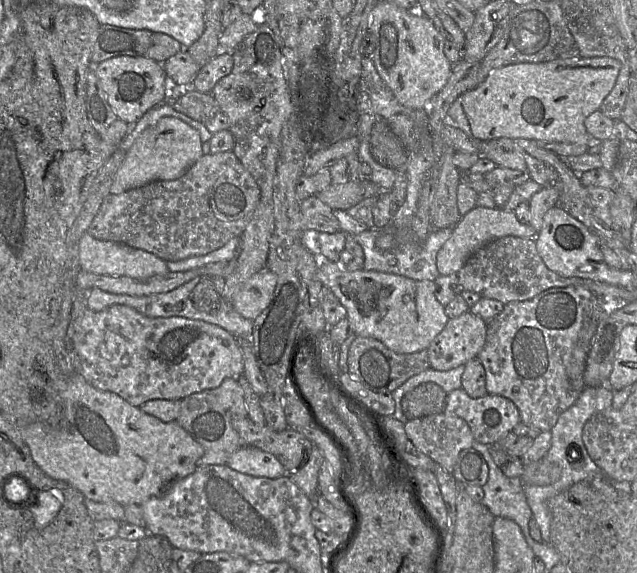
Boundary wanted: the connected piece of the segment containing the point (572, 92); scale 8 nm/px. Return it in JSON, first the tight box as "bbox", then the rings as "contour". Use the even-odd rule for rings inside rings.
{"bbox":[460,57,620,171],"contour":[[[572,57],[561,58],[540,63],[517,63],[503,66],[492,70],[486,79],[475,89],[470,90],[460,96],[460,102],[464,113],[468,119],[472,136],[480,141],[489,141],[499,138],[509,139],[527,139],[533,141],[548,141],[548,142],[568,142],[568,143],[586,143],[589,146],[587,153],[597,153],[600,157],[602,168],[611,171],[617,161],[620,141],[617,138],[609,138],[598,140],[591,137],[585,127],[584,120],[592,112],[599,110],[599,107],[605,97],[610,93],[616,82],[620,70],[620,62],[617,59],[610,57]]]}

